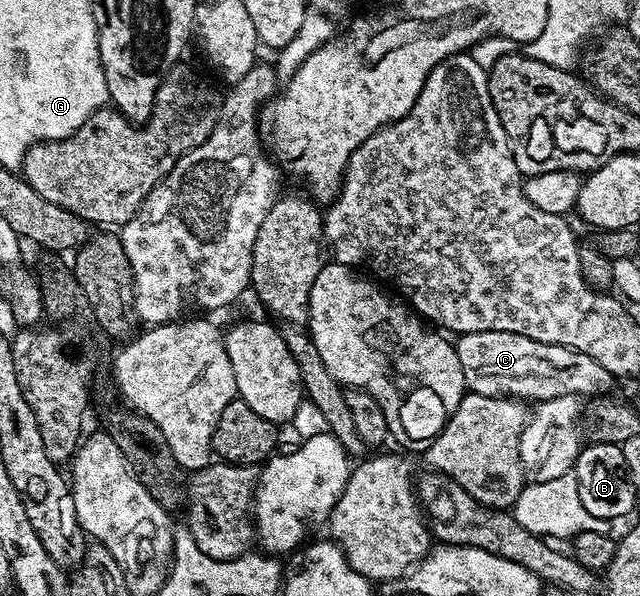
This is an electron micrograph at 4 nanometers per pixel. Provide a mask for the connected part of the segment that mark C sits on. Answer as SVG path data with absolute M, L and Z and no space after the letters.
M474 331L459 335L454 340L457 361L461 361L461 373L465 373L465 385L472 395L485 397L510 397L520 401L542 401L553 397L577 395L595 397L607 393L616 376L597 365L593 357L561 345L549 345L504 331Z

